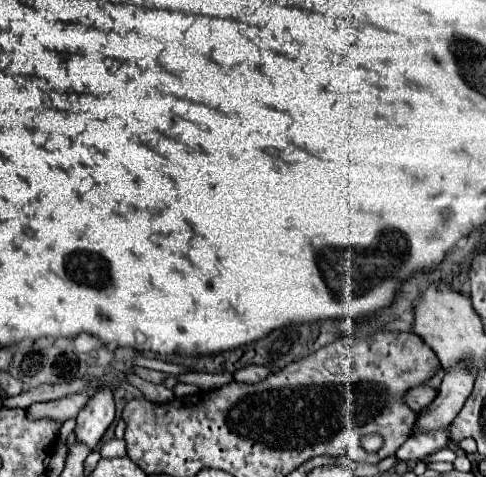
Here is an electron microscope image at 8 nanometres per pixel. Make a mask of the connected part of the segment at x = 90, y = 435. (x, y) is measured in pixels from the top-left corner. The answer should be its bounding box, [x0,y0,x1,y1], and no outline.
[75,385,115,449]

